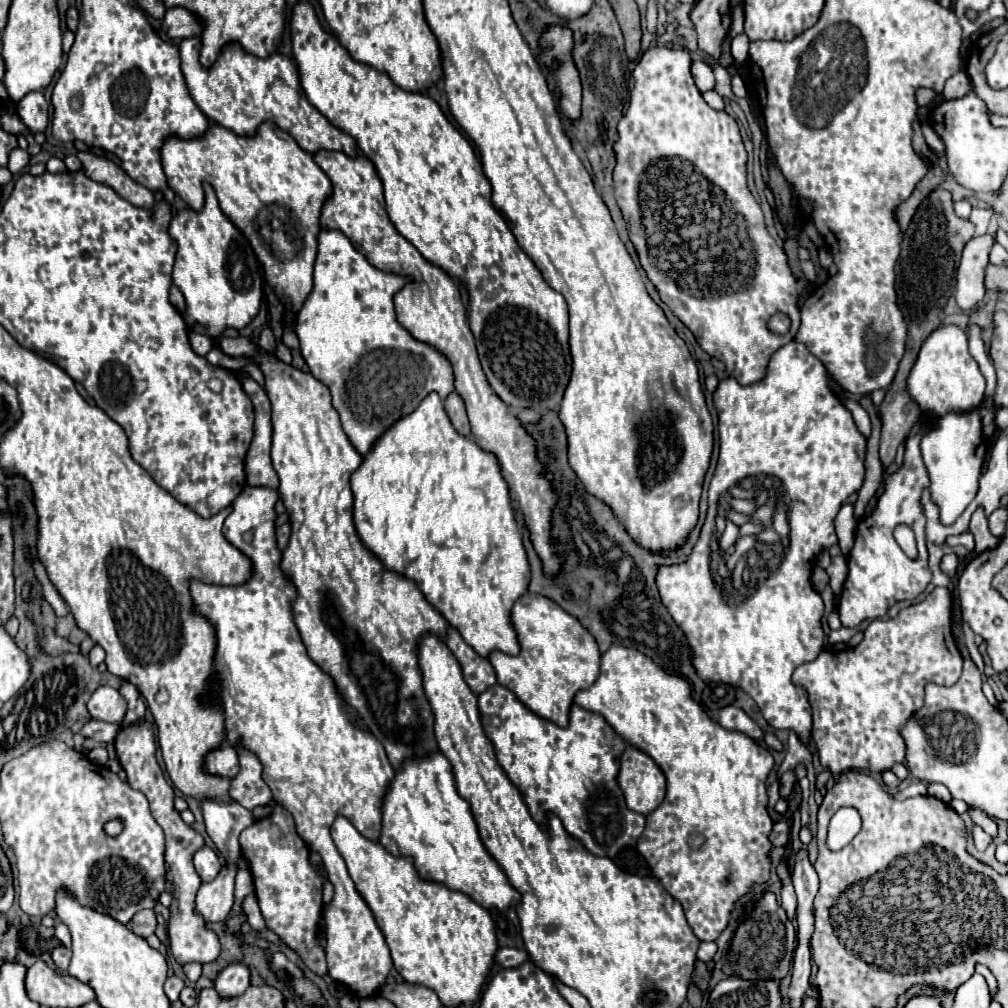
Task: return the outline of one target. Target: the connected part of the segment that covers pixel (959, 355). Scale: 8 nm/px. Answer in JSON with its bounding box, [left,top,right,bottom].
[908,325,986,417]

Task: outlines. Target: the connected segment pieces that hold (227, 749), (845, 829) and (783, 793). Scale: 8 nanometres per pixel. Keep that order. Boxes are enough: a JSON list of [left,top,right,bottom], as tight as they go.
[[204,741,240,777],[828,807,860,851],[780,771,796,799]]

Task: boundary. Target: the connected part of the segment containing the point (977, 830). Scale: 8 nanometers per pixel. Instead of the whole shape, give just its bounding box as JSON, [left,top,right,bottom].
[972,825,992,851]

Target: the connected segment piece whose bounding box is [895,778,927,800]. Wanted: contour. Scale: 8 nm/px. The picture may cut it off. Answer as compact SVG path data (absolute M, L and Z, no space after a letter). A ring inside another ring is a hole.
M912 778L912 782L905 789L901 790L895 796L895 799L904 800L909 797L926 794L927 794L927 786L922 781L918 781L918 779Z

